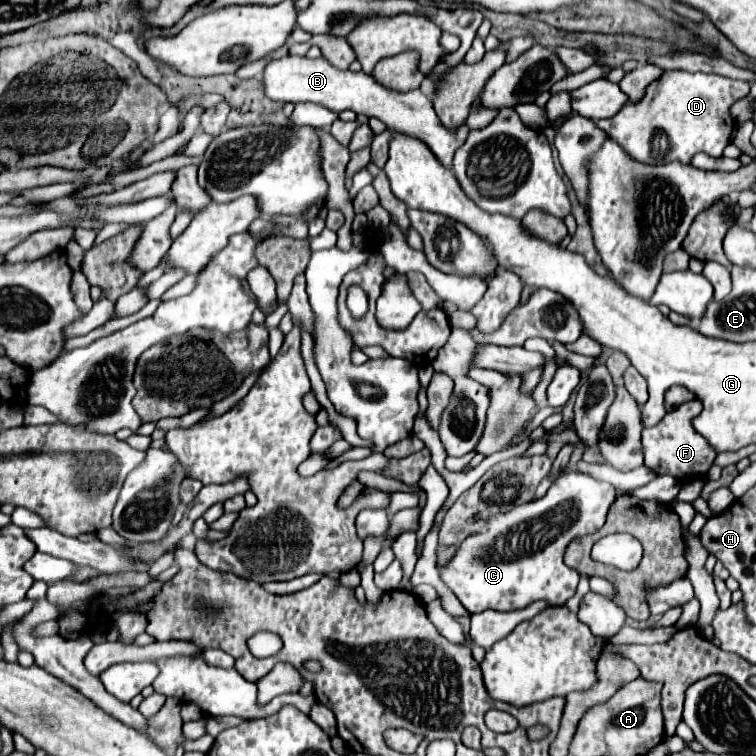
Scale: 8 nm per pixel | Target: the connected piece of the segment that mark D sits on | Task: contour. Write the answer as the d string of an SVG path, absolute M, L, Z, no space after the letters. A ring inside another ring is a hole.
M666 70L660 80L648 86L646 96L638 104L628 102L614 118L598 120L596 124L606 130L628 156L634 156L634 160L642 160L644 164L666 164L670 160L690 164L692 156L698 152L718 158L730 144L730 136L736 128L730 106L744 98L748 90L748 82L718 74Z

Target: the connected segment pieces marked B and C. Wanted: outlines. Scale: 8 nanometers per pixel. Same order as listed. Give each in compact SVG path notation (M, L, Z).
M284 56L280 60L272 60L264 68L262 80L264 80L266 96L276 102L292 102L292 104L314 102L314 104L320 104L320 106L336 112L336 114L340 114L342 110L352 110L352 112L364 114L368 118L376 116L390 130L404 132L404 134L414 136L414 138L422 140L424 144L428 144L432 148L432 152L436 154L436 158L446 166L452 166L454 152L464 142L462 132L450 132L448 128L444 128L440 124L440 118L436 116L436 112L430 104L430 98L420 88L410 90L410 92L388 90L382 84L378 84L370 74L338 70L324 58L310 60L310 58L302 58L302 56Z
M564 472L544 498L516 506L488 520L488 530L466 538L452 562L440 568L442 580L470 614L482 610L510 612L534 600L566 604L576 594L578 572L562 562L572 538L592 534L606 522L606 512L616 500L616 488L584 472Z

